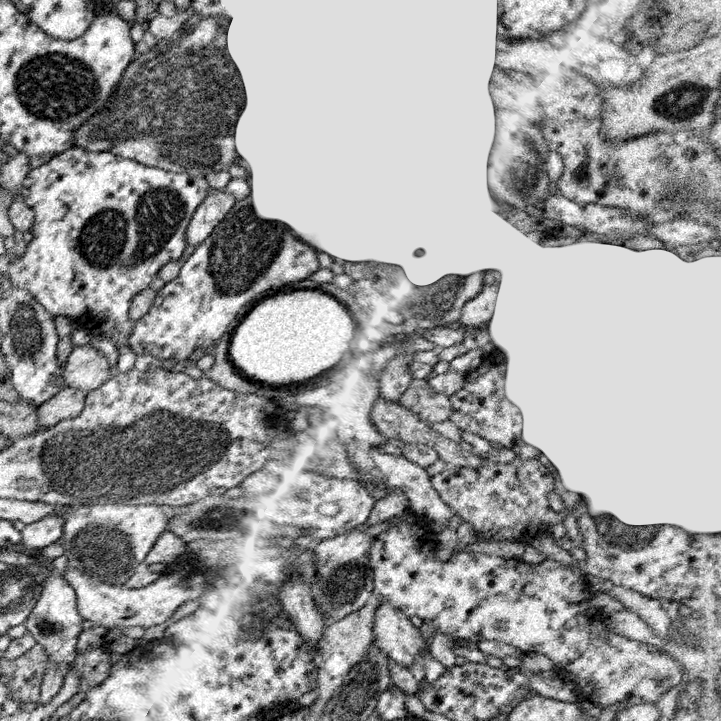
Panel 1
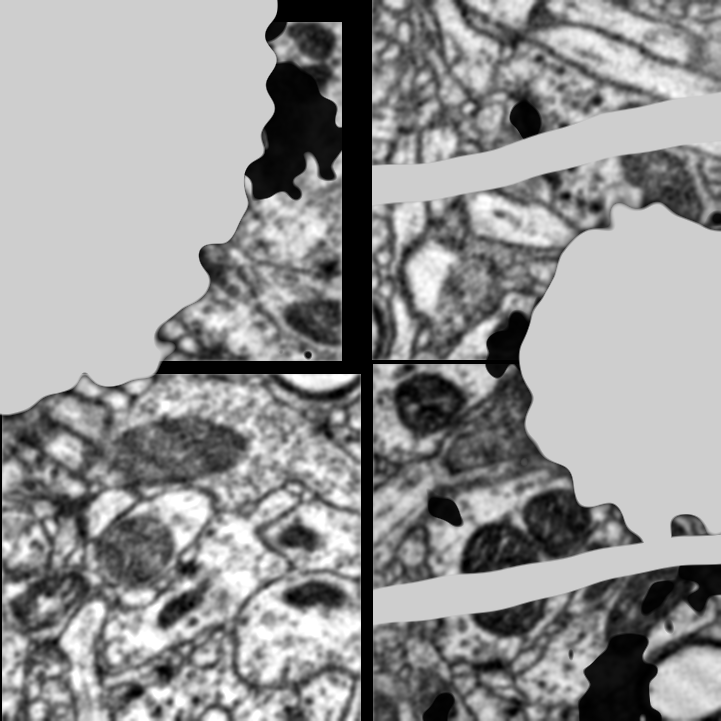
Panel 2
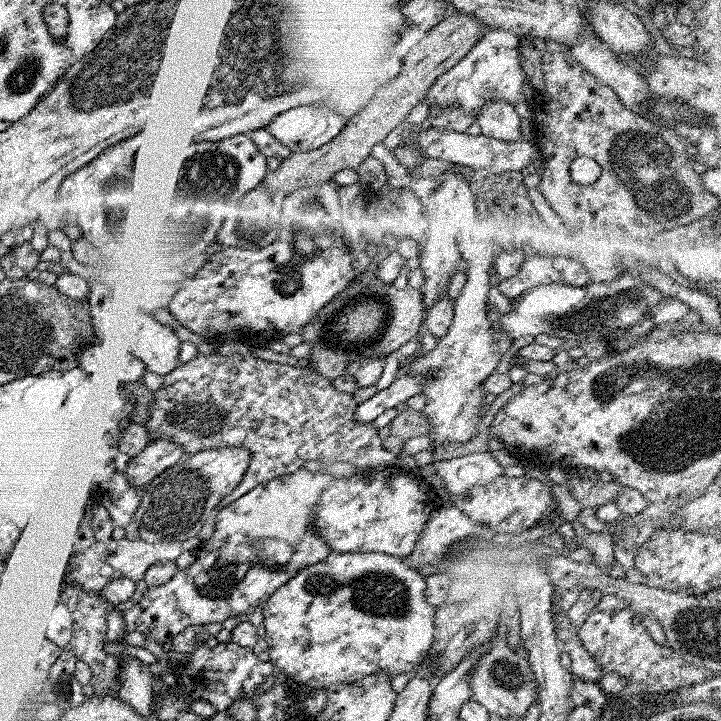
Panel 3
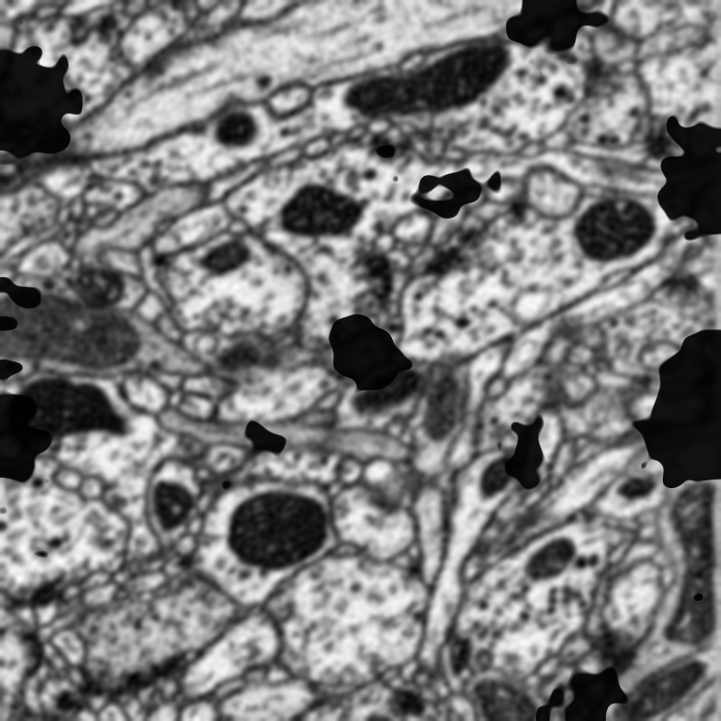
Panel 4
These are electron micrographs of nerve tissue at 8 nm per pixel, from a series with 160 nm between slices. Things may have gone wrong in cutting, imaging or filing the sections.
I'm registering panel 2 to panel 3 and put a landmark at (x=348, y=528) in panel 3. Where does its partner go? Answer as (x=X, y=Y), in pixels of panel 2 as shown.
(x=323, y=552)

